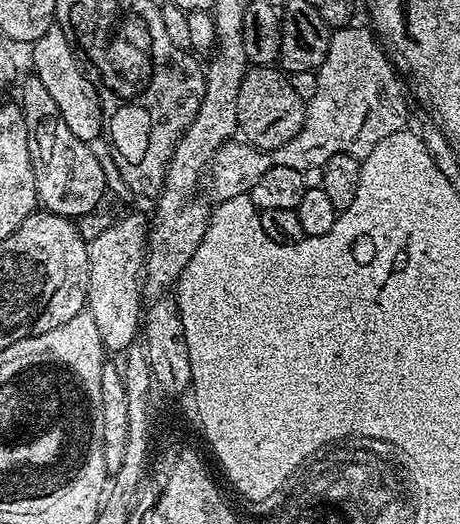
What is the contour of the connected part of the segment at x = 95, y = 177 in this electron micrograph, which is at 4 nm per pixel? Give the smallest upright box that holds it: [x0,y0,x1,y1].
[20,74,107,220]

